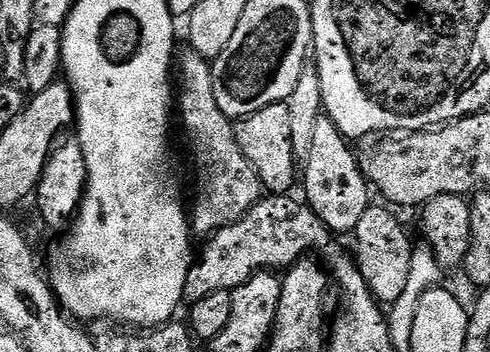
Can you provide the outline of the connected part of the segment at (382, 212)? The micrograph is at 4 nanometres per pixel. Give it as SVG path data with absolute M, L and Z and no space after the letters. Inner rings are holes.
M370 204L367 212L363 212L363 220L359 220L356 230L351 234L351 238L357 241L351 250L373 297L382 304L392 304L406 291L415 242L409 239L404 224L392 214L394 211L388 205L380 205Z

